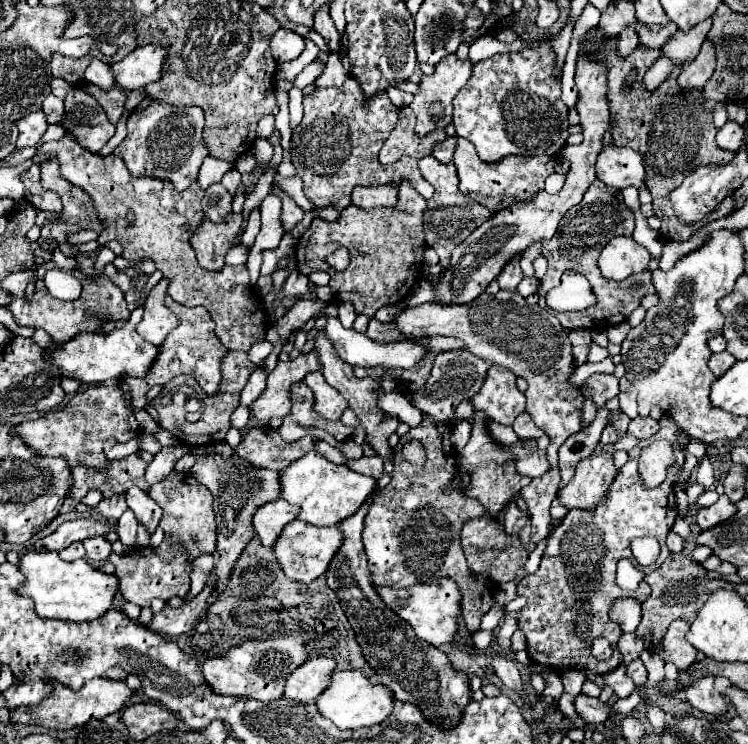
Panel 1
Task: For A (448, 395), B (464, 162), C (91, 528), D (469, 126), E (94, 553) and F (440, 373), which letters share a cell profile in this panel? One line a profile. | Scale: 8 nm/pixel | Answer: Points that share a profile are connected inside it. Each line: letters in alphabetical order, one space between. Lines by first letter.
A F
B
C
D
E

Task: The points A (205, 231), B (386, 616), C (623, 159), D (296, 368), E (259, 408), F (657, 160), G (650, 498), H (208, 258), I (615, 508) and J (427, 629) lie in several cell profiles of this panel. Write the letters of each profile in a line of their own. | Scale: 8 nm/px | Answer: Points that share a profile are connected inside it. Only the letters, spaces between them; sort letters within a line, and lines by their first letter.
A H
B
C
D E
F
G I
J

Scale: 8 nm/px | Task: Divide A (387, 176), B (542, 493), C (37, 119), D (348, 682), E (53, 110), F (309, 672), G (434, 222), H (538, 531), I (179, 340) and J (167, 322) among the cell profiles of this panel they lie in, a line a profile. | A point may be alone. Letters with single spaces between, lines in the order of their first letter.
A
B H
C
D
E
F
G
I
J

